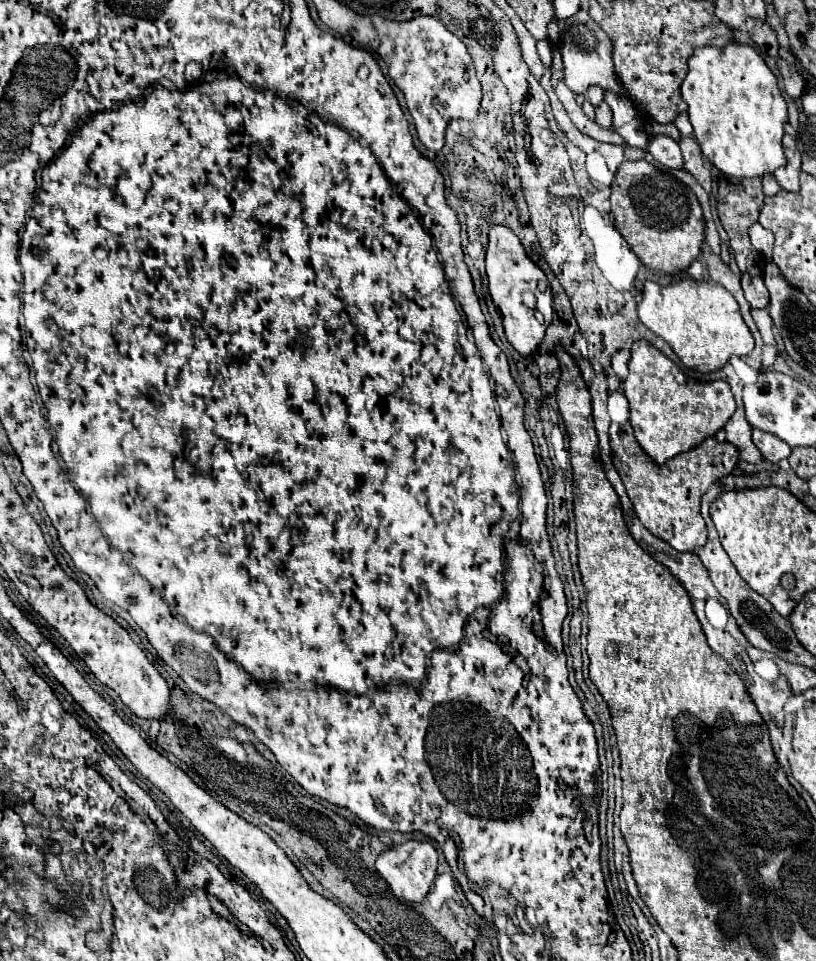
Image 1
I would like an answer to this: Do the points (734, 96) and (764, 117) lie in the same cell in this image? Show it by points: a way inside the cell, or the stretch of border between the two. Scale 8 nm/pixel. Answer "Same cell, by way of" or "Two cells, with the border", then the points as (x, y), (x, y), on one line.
Same cell, by way of (747, 113)

